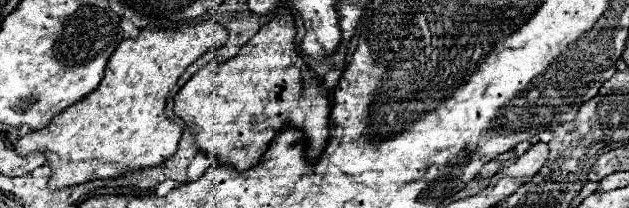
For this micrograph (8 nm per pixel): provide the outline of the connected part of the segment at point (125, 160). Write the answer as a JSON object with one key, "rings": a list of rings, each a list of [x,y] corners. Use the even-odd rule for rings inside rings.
{"rings":[[[206,21],[182,31],[142,29],[136,39],[124,39],[106,65],[98,89],[54,115],[44,129],[30,131],[16,143],[16,153],[42,153],[52,169],[48,187],[60,191],[94,179],[116,179],[166,163],[174,153],[182,129],[164,115],[166,97],[178,77],[208,49],[222,47],[228,33]]]}

